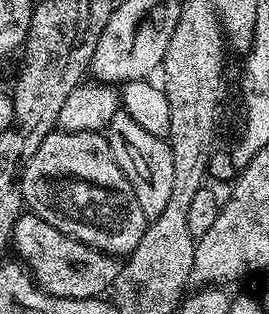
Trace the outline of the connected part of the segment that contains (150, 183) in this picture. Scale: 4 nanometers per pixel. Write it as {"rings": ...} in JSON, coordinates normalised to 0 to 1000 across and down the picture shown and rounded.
{"rings":[[[465,360],[416,373],[401,430],[409,468],[435,490],[439,522],[498,592],[520,666],[535,666],[546,701],[595,691],[595,678],[610,678],[610,653],[625,653],[625,627],[639,618],[639,487],[628,452],[606,433],[520,411],[520,398],[506,398],[506,385],[491,385],[491,373]]]}

